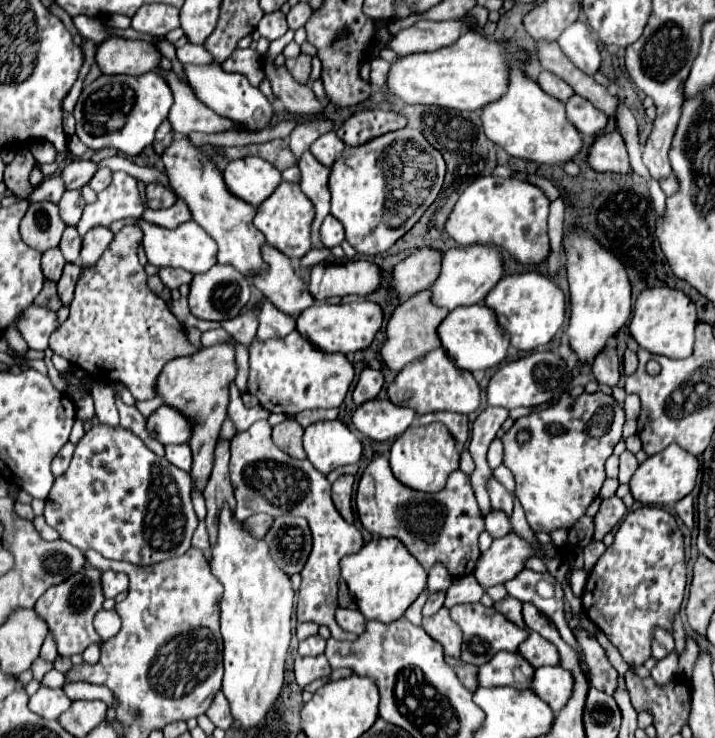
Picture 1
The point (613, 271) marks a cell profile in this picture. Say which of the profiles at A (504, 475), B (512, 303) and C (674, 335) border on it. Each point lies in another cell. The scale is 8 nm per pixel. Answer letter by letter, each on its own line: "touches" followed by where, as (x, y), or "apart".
A: apart
B: touches (566, 316)
C: touches (632, 307)

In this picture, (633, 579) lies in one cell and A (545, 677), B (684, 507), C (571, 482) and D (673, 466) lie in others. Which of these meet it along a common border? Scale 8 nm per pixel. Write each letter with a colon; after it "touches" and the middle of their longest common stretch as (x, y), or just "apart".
A: apart
B: touches (676, 518)
C: apart
D: touches (653, 505)

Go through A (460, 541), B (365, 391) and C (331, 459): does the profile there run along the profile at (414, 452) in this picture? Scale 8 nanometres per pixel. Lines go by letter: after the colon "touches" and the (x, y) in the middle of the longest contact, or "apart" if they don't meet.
A: touches (415, 489)
B: apart
C: apart

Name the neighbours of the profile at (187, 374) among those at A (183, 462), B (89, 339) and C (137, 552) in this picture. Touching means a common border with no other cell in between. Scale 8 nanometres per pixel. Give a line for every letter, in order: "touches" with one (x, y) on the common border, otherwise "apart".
A: touches (191, 457)
B: touches (166, 364)
C: touches (191, 480)

